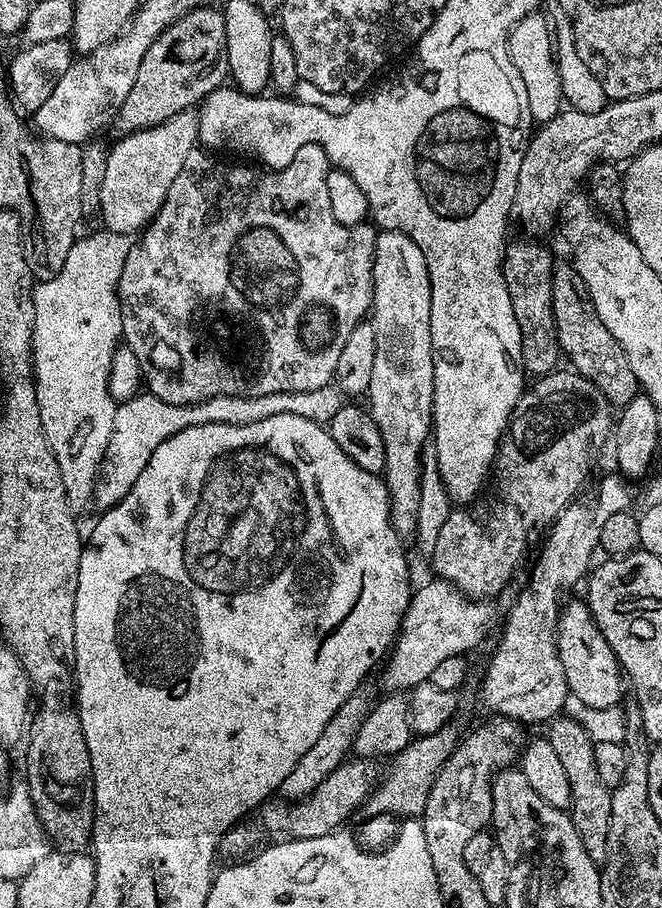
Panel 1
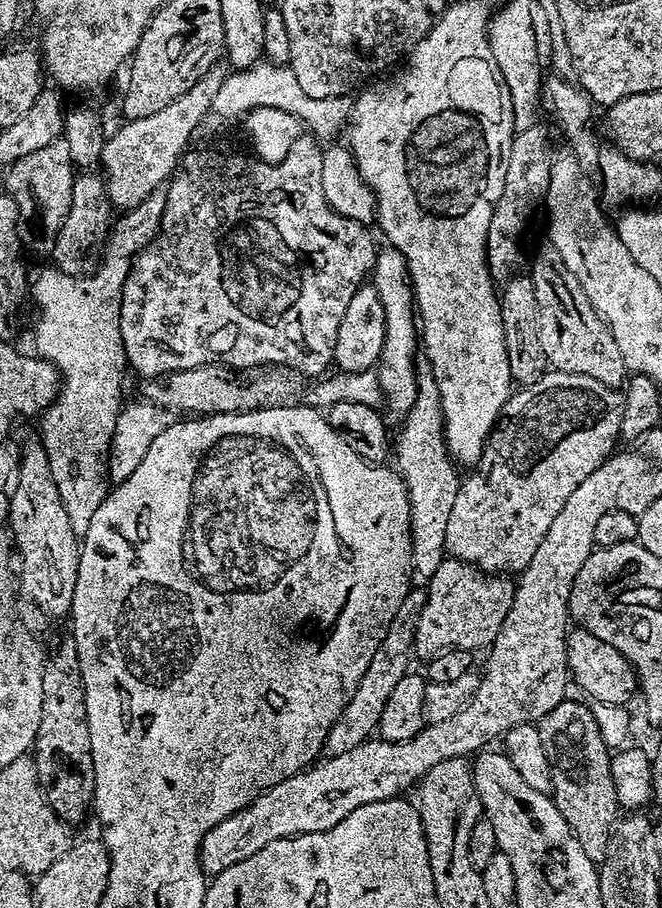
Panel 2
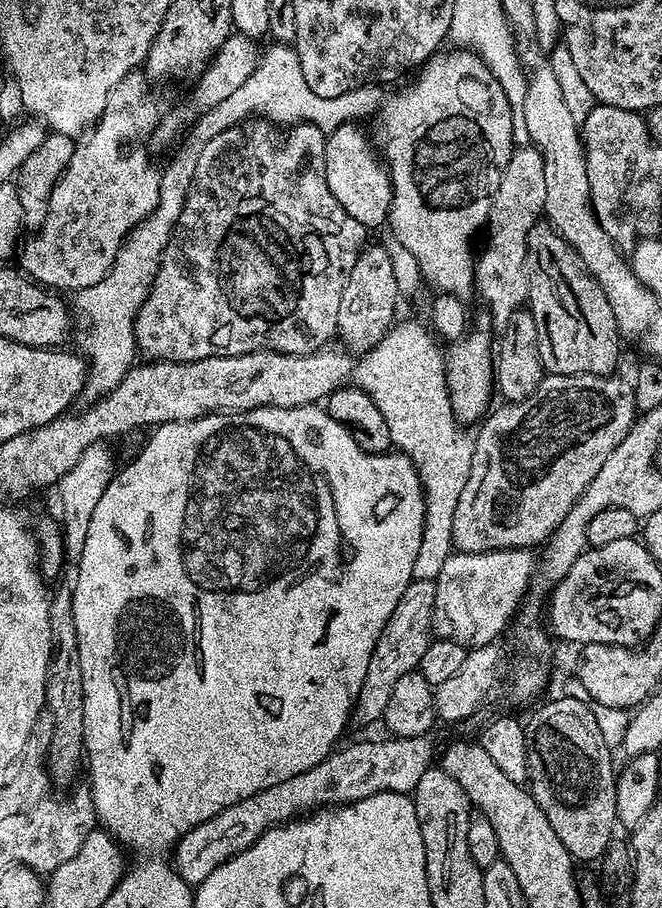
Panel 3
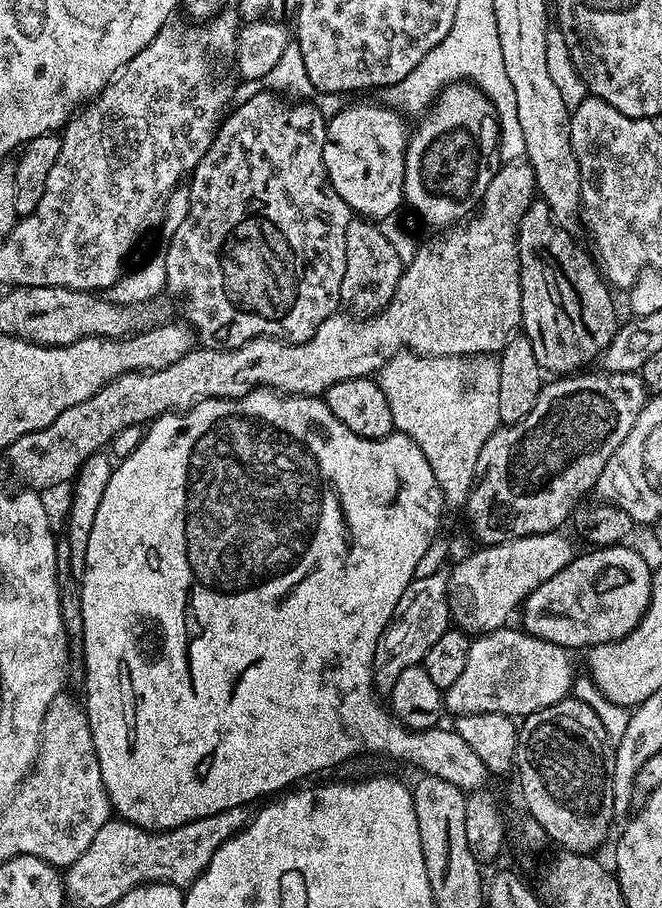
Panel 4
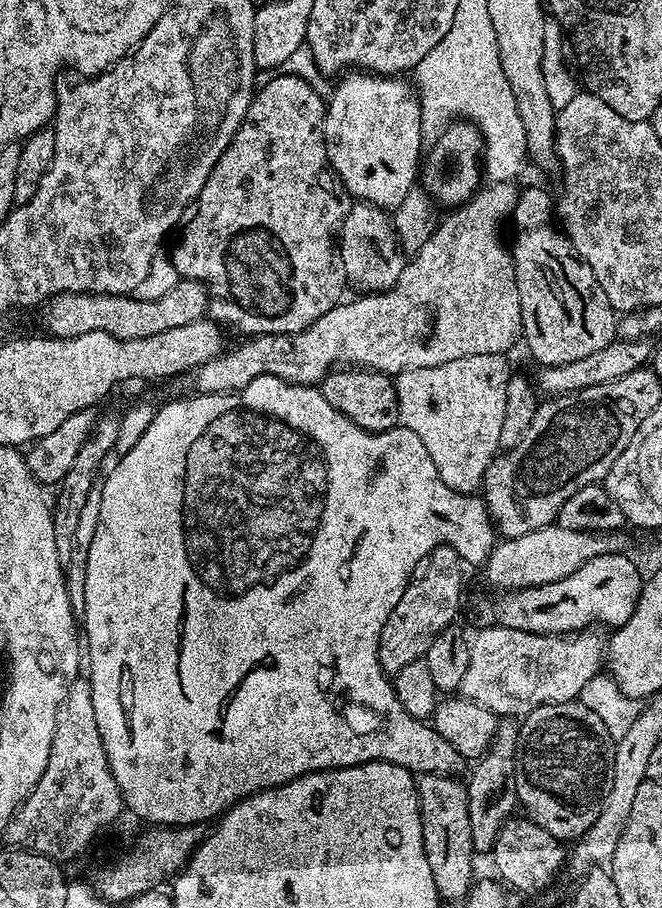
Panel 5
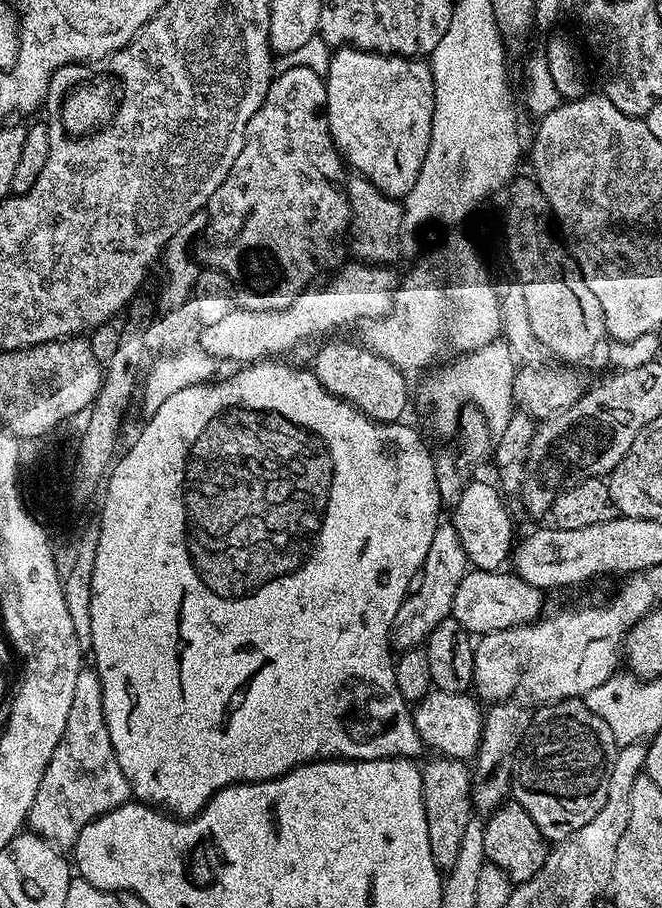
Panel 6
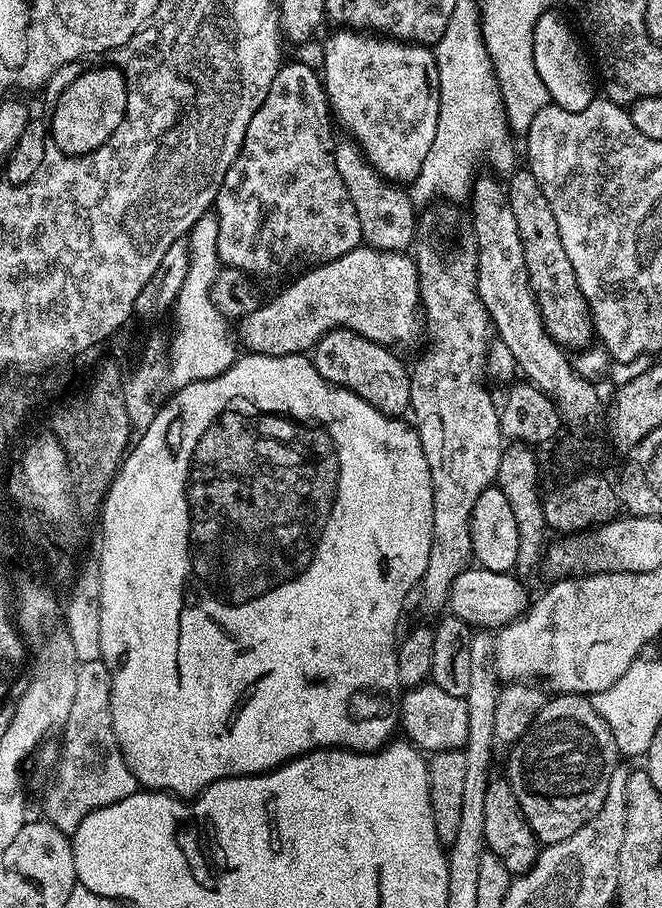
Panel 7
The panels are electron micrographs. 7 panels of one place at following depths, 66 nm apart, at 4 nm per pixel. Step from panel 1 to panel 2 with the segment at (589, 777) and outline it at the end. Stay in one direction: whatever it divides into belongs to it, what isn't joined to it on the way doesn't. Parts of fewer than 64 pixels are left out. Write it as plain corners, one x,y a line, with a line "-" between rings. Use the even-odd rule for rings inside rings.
565,698
561,704
554,706
554,710
550,710
550,714
543,716
536,724
536,729
538,730
538,738
542,738
542,746
548,755
548,765
552,767
552,787
550,789
552,801
556,803
562,818
566,820
570,830
574,834
574,838
578,840
578,846
582,846
582,850
586,852
586,858
590,858
593,862
599,862
606,857
607,838
610,837
612,824
618,819
618,805
616,802
616,791
614,790
614,778
610,774
612,756
610,755
608,744
602,742
602,738
598,734
598,722
594,722
594,714
592,713
591,707
589,707
587,703
579,704
578,701
572,699
573,698

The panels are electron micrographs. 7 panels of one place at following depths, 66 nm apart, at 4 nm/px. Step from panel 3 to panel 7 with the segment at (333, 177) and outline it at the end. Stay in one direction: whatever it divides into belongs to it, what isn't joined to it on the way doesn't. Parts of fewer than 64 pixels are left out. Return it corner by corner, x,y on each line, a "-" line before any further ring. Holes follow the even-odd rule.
336,30
329,40
323,41
323,46
324,93
339,127
341,124
349,132
345,133
360,147
375,172
397,185
411,185
418,178
418,170
422,170
422,162
428,160
438,130
440,83
435,51
423,44
361,34
356,30

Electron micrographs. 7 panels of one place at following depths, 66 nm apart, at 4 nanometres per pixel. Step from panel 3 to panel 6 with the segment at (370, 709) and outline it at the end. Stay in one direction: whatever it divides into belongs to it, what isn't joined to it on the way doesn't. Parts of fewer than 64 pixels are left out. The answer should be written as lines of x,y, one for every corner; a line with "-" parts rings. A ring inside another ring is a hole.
441,523
434,534
434,542
430,542
430,550
426,554
426,562
422,569
422,579
415,585
414,590
409,591
394,618
392,643
397,649
421,647
434,630
434,626
451,617
454,594
458,594
458,586
469,570
468,555
460,536
456,533
455,523

